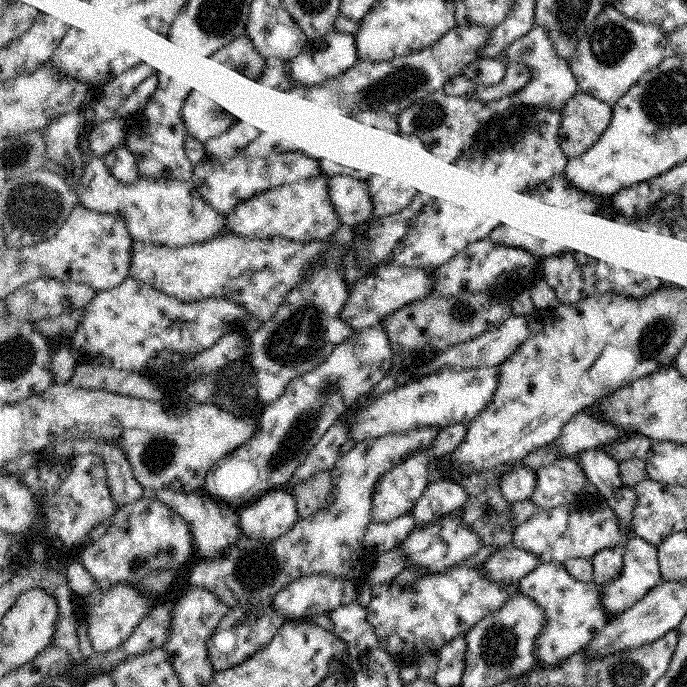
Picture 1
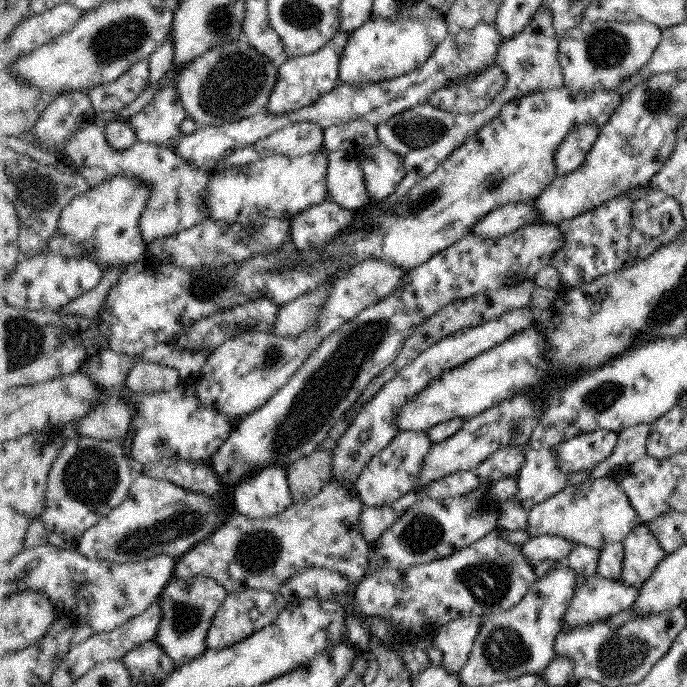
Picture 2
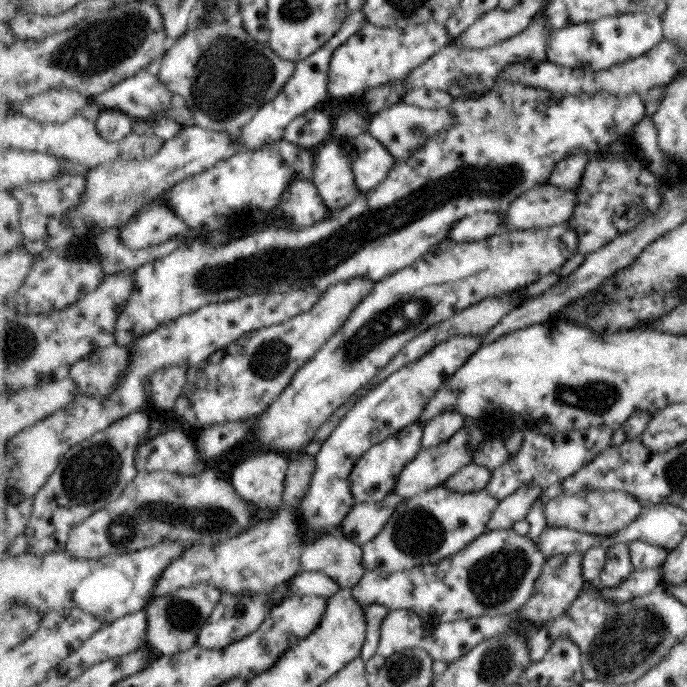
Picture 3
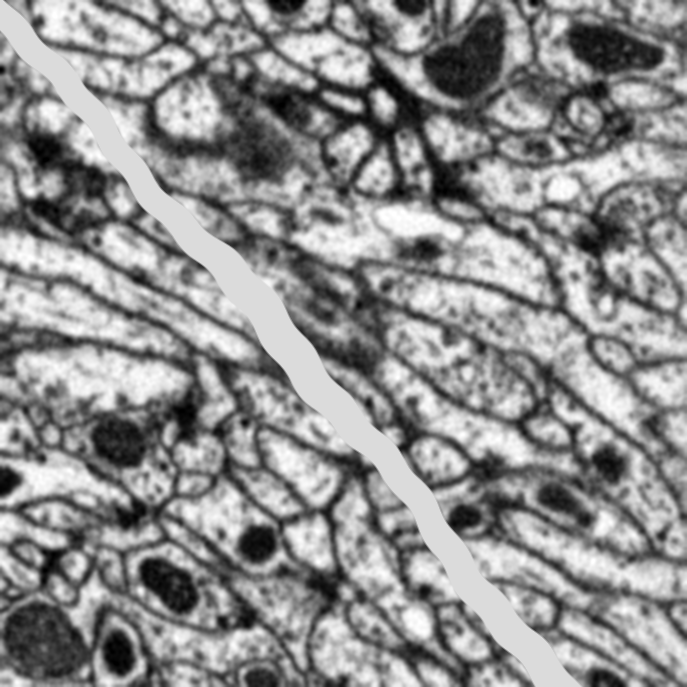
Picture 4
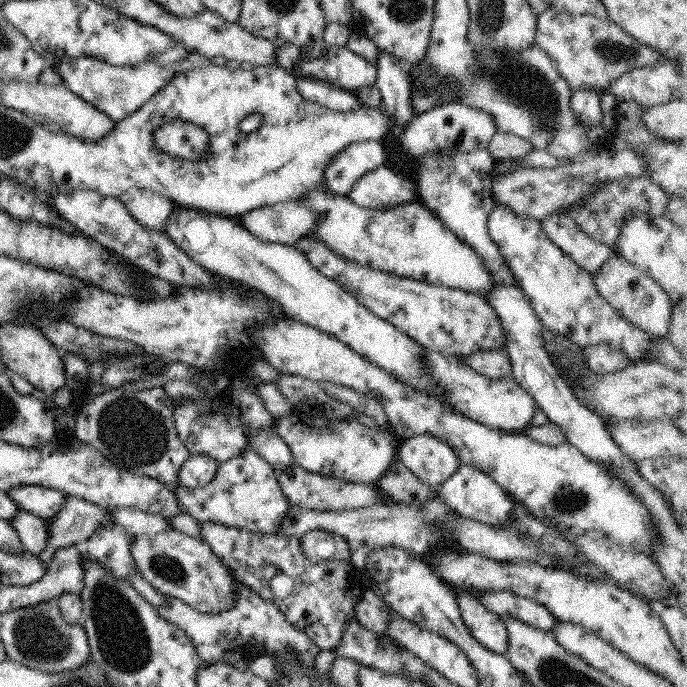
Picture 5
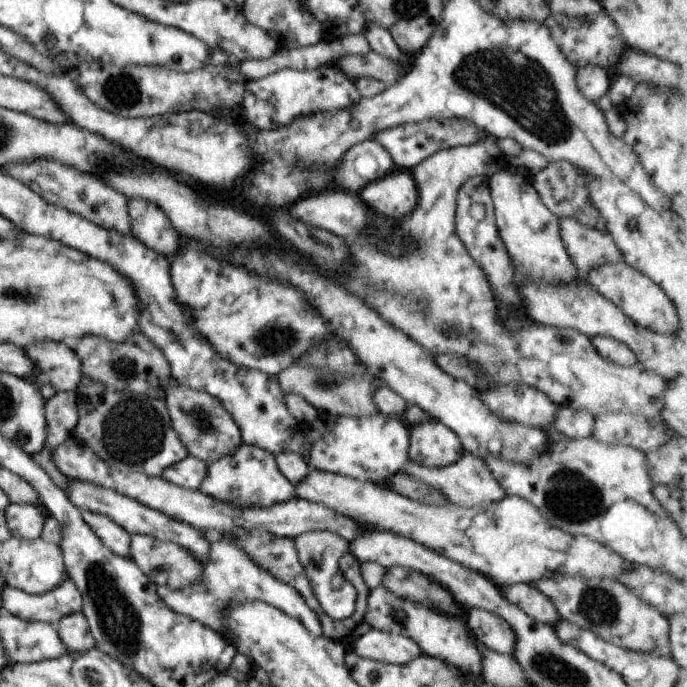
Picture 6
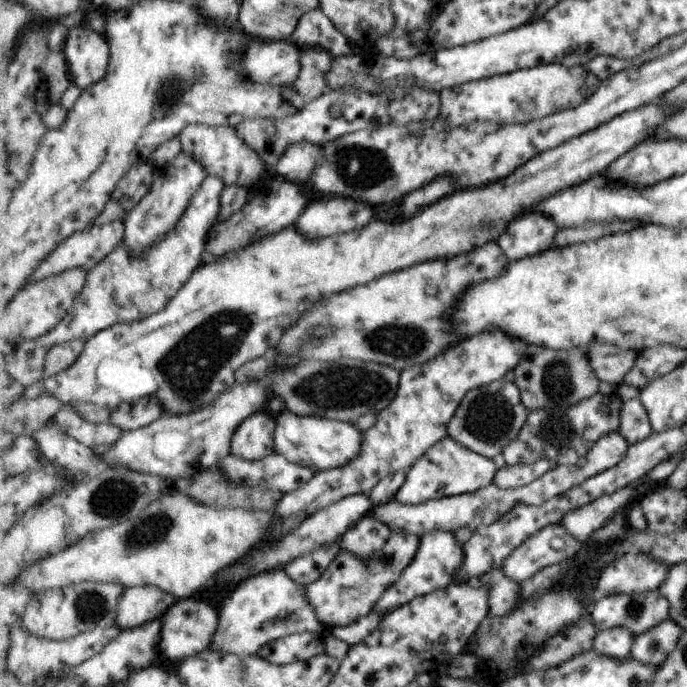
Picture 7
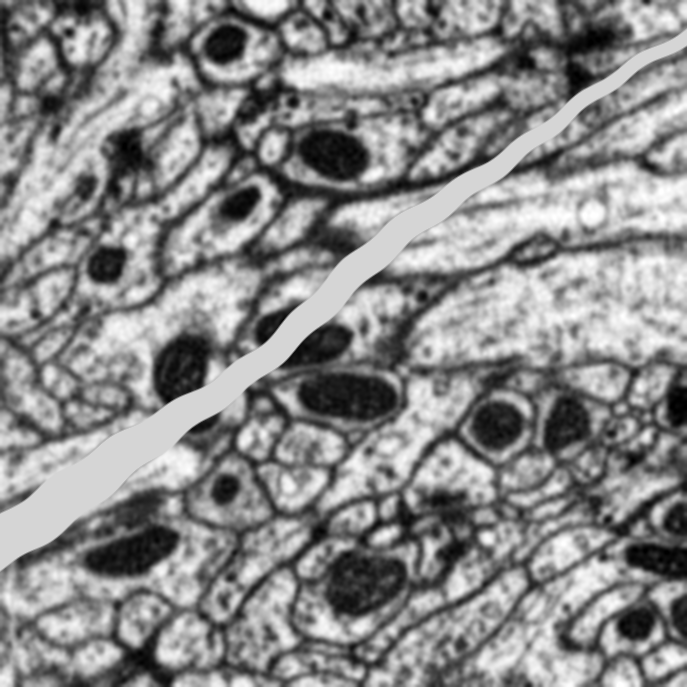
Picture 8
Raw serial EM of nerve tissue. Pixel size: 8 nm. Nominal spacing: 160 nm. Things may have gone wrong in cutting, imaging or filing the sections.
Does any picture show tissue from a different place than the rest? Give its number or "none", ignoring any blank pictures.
none

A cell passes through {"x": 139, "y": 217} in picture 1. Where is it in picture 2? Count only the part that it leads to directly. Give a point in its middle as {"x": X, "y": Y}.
{"x": 178, "y": 200}

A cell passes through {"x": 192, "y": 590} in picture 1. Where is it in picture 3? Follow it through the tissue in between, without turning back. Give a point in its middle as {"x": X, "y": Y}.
{"x": 176, "y": 621}

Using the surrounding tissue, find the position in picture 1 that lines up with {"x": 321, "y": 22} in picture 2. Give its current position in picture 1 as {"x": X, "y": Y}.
{"x": 329, "y": 3}

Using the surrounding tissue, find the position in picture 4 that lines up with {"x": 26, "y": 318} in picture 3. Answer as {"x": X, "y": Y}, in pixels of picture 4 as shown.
{"x": 675, "y": 306}

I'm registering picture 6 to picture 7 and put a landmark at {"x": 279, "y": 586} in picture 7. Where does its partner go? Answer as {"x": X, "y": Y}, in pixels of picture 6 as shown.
{"x": 407, "y": 586}

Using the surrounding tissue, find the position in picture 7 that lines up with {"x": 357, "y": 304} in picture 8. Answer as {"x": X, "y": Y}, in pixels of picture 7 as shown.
{"x": 349, "y": 293}

